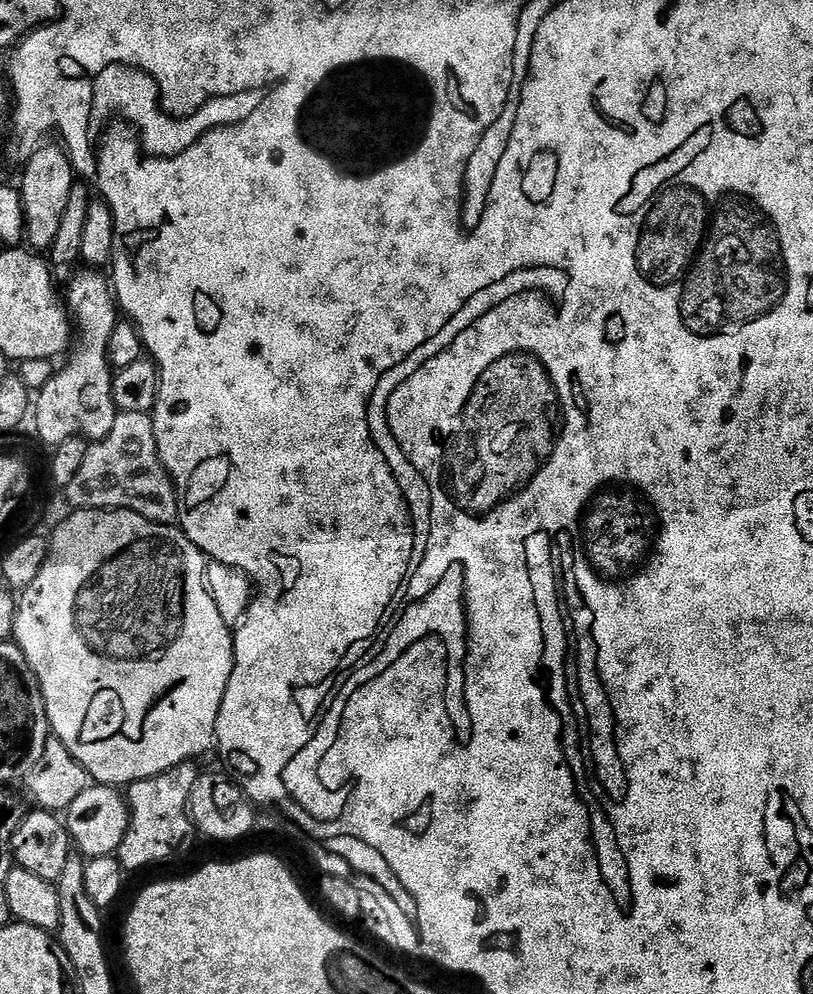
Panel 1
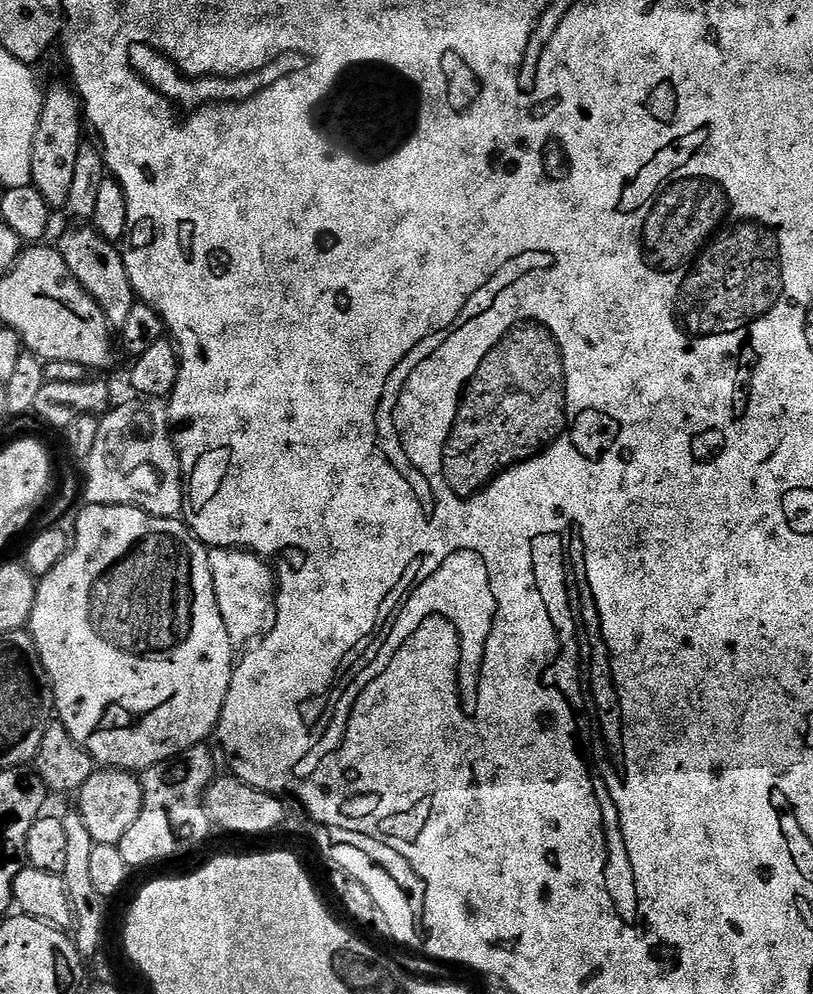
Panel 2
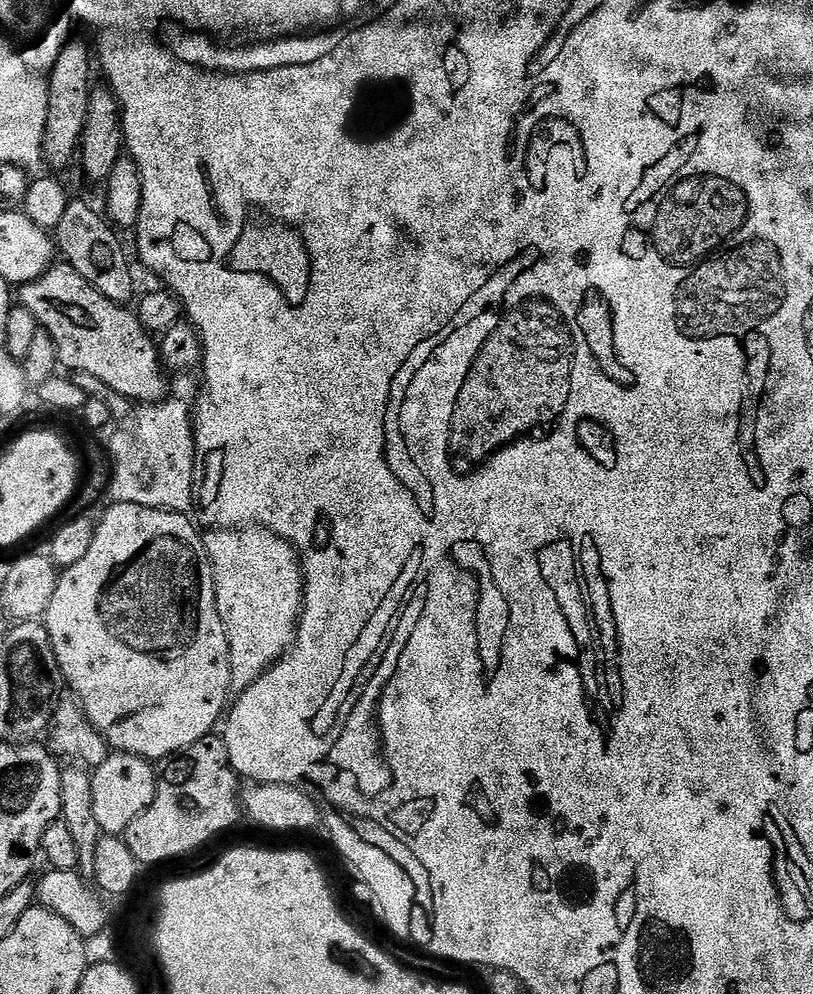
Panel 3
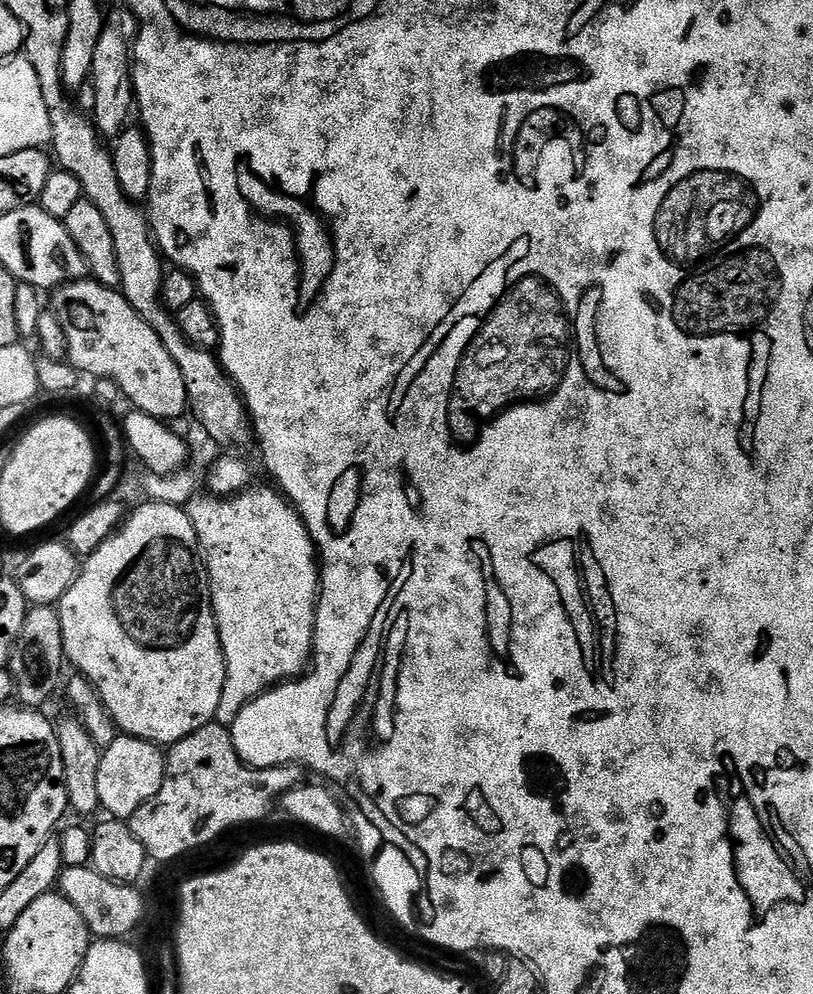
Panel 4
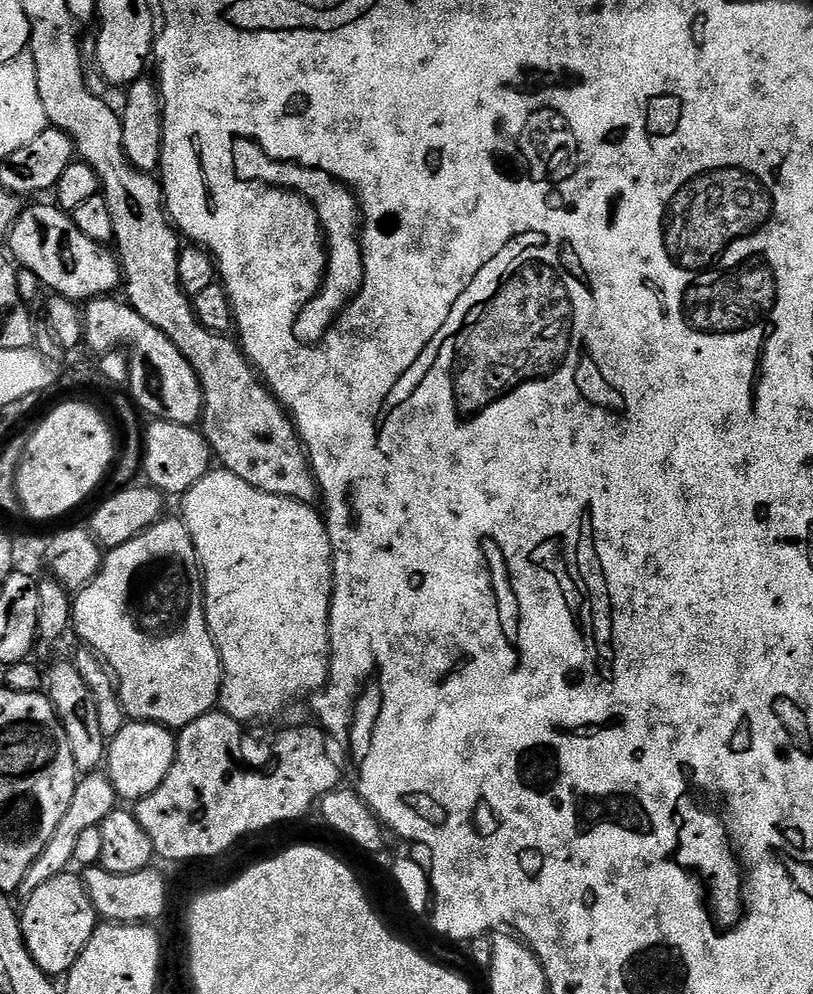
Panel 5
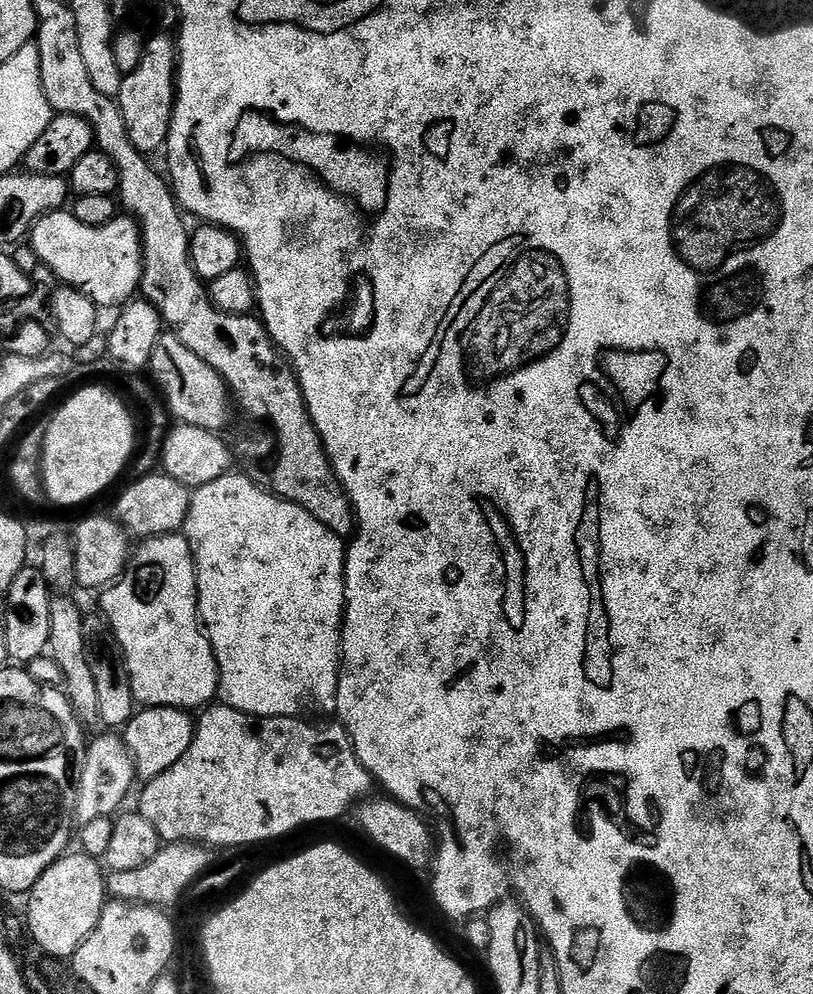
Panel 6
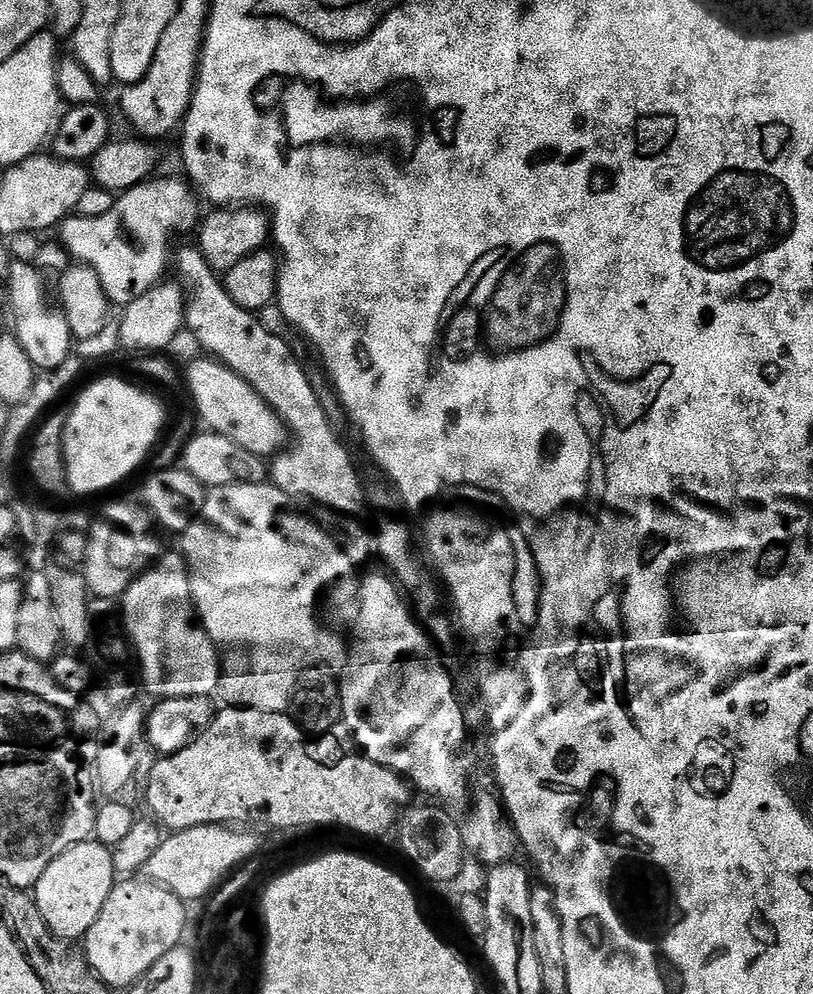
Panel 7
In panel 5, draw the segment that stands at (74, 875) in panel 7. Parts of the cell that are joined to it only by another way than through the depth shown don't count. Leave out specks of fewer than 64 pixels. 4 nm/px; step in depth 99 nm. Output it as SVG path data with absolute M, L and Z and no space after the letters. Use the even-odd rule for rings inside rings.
M72 875L50 878L50 882L38 886L38 890L34 890L34 894L23 901L24 908L22 904L20 912L26 946L30 954L34 954L34 962L38 962L44 973L53 978L63 977L74 966L74 962L78 962L98 923L83 879L79 875Z

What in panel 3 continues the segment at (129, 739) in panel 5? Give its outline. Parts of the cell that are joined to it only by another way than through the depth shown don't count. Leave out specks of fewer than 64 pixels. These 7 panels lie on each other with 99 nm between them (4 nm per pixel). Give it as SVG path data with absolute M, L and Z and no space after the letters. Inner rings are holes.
M113 751L92 772L94 786L94 818L98 818L101 833L123 837L124 831L154 802L157 769L153 761L129 752Z

